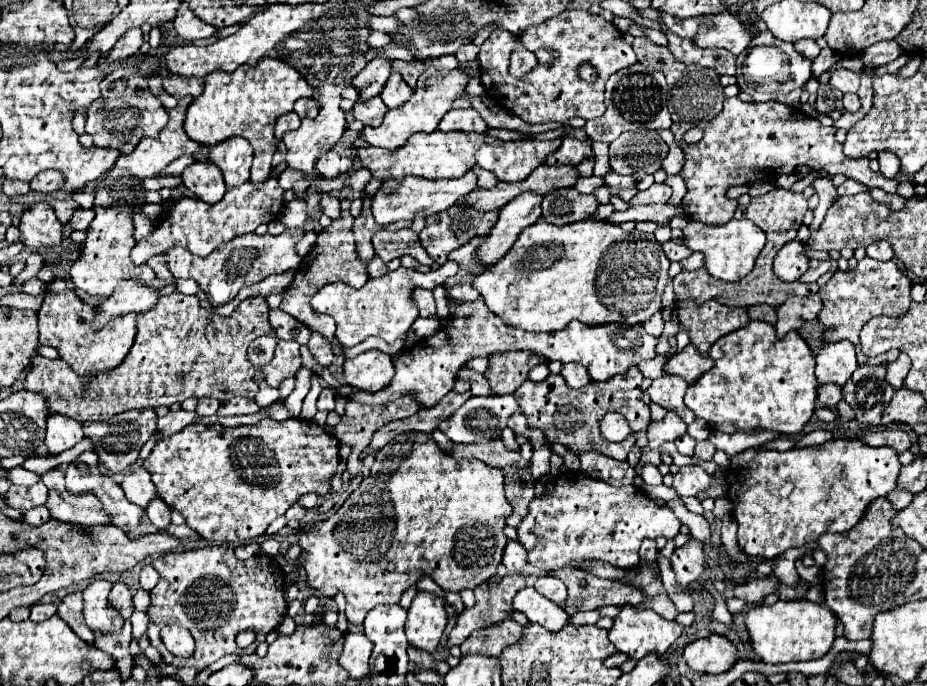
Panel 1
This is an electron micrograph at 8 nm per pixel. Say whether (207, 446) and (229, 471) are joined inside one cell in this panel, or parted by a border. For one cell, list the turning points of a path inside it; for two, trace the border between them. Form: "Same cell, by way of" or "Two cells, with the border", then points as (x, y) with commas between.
Same cell, by way of (219, 458)

